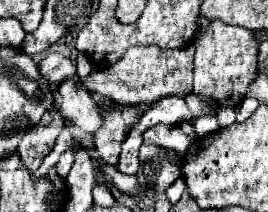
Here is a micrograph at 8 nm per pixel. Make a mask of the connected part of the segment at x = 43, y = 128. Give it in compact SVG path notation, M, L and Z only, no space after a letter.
M53 109L53 111L47 111L43 119L29 133L25 133L25 137L17 147L17 155L21 157L23 165L29 171L37 171L43 157L51 153L63 129L63 123L65 123L63 117L57 113L57 109Z

